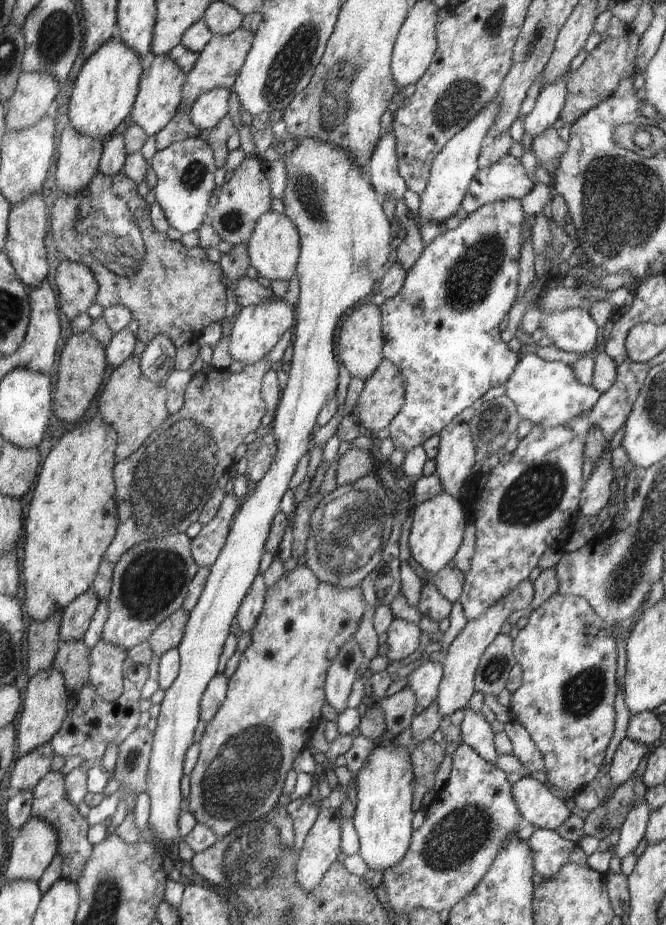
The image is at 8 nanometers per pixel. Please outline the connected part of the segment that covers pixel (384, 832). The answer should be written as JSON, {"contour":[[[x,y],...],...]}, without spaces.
{"contour":[[[386,732],[383,739],[376,742],[375,748],[370,752],[368,760],[364,762],[356,778],[358,798],[354,804],[356,814],[354,814],[353,822],[359,839],[359,854],[369,869],[376,870],[376,872],[396,868],[396,864],[400,864],[400,860],[406,856],[408,848],[410,848],[412,834],[414,834],[412,821],[415,811],[412,810],[412,764],[409,751],[402,746],[394,746],[389,738],[393,739],[394,737]]]}

